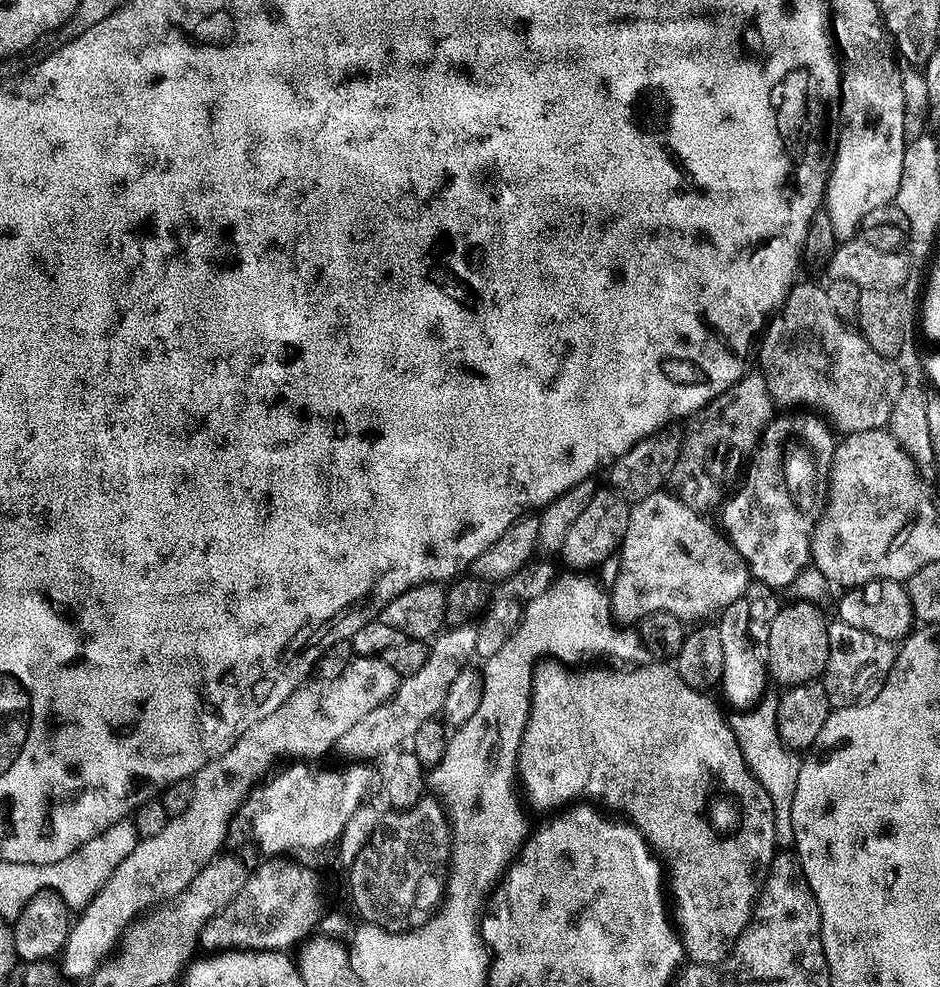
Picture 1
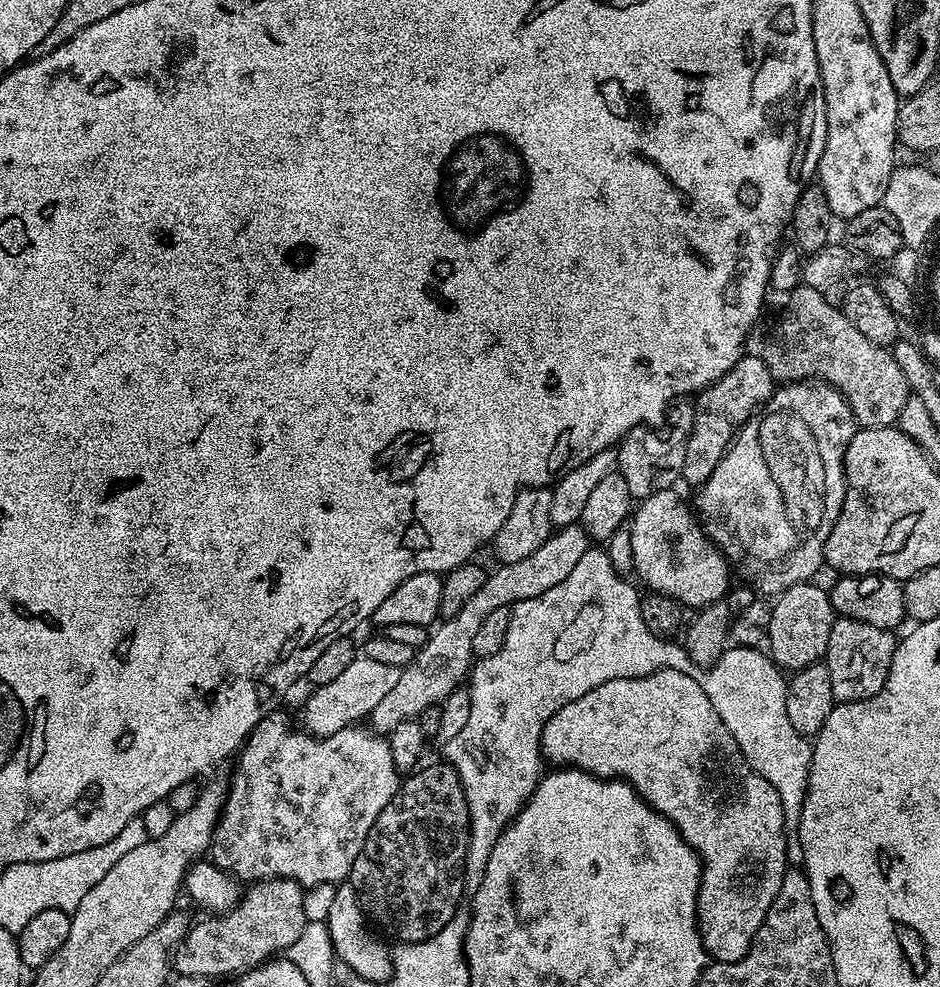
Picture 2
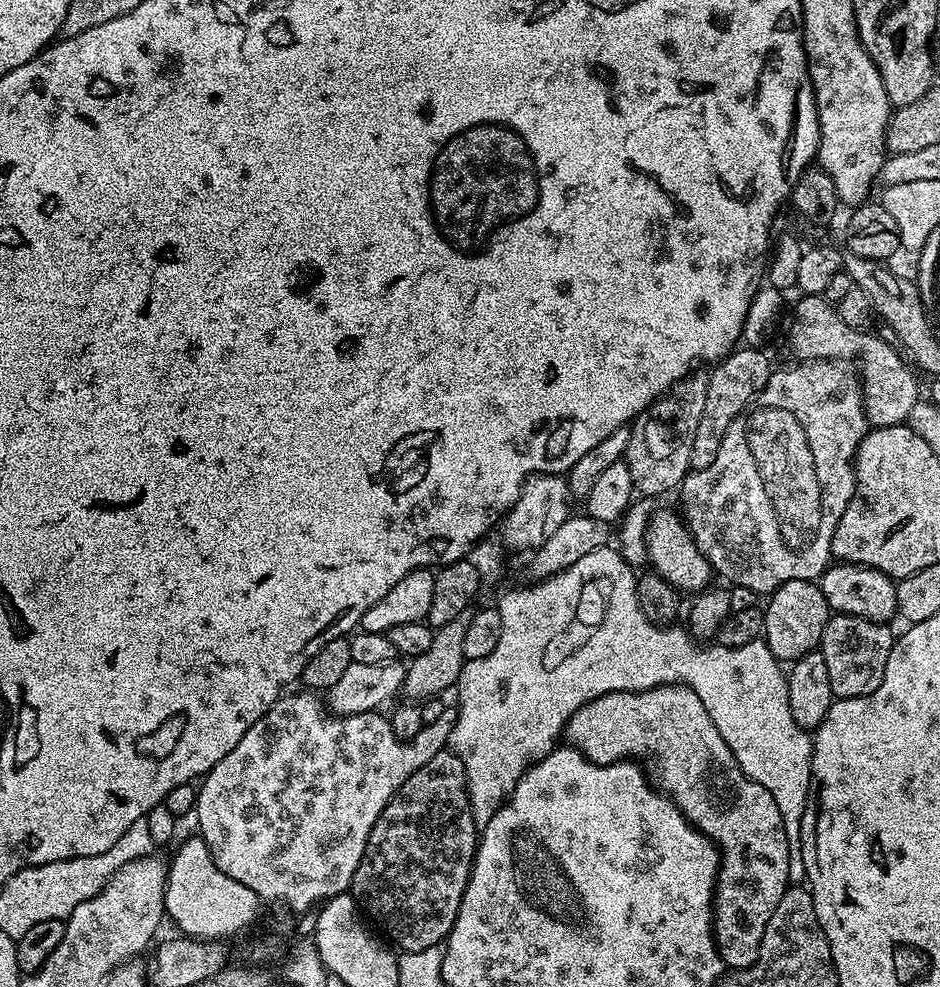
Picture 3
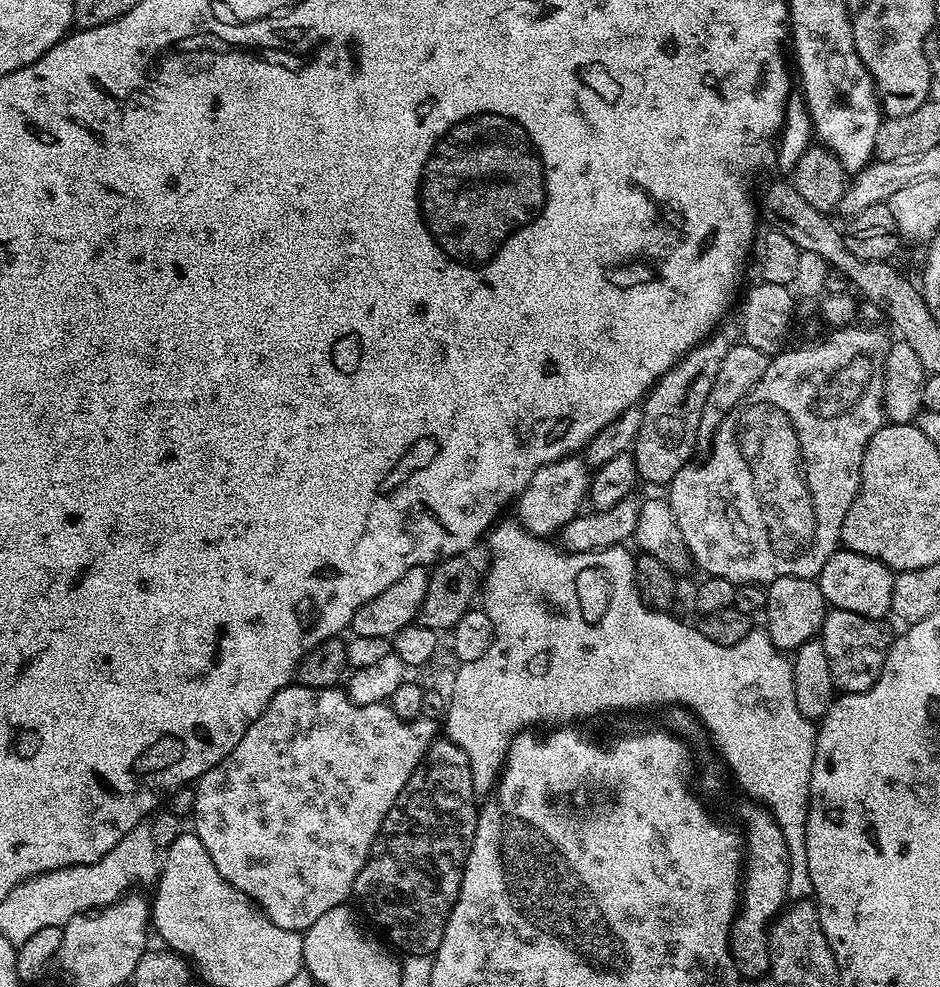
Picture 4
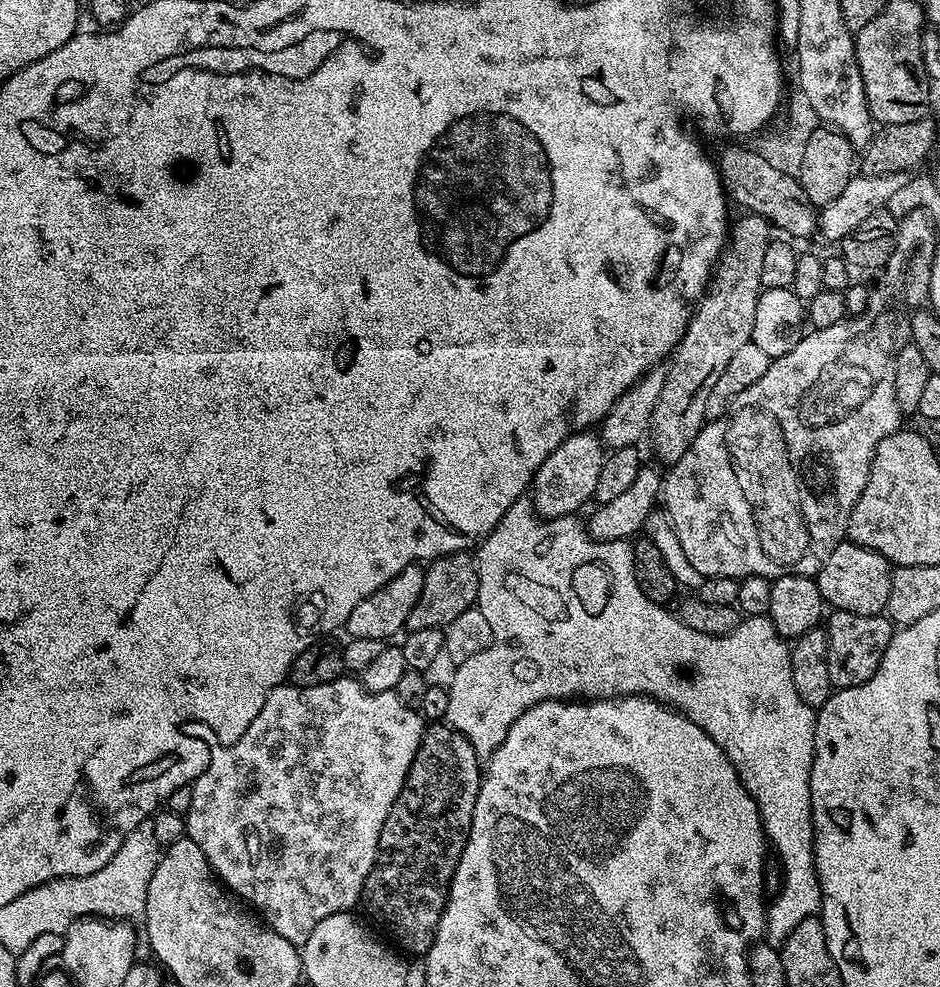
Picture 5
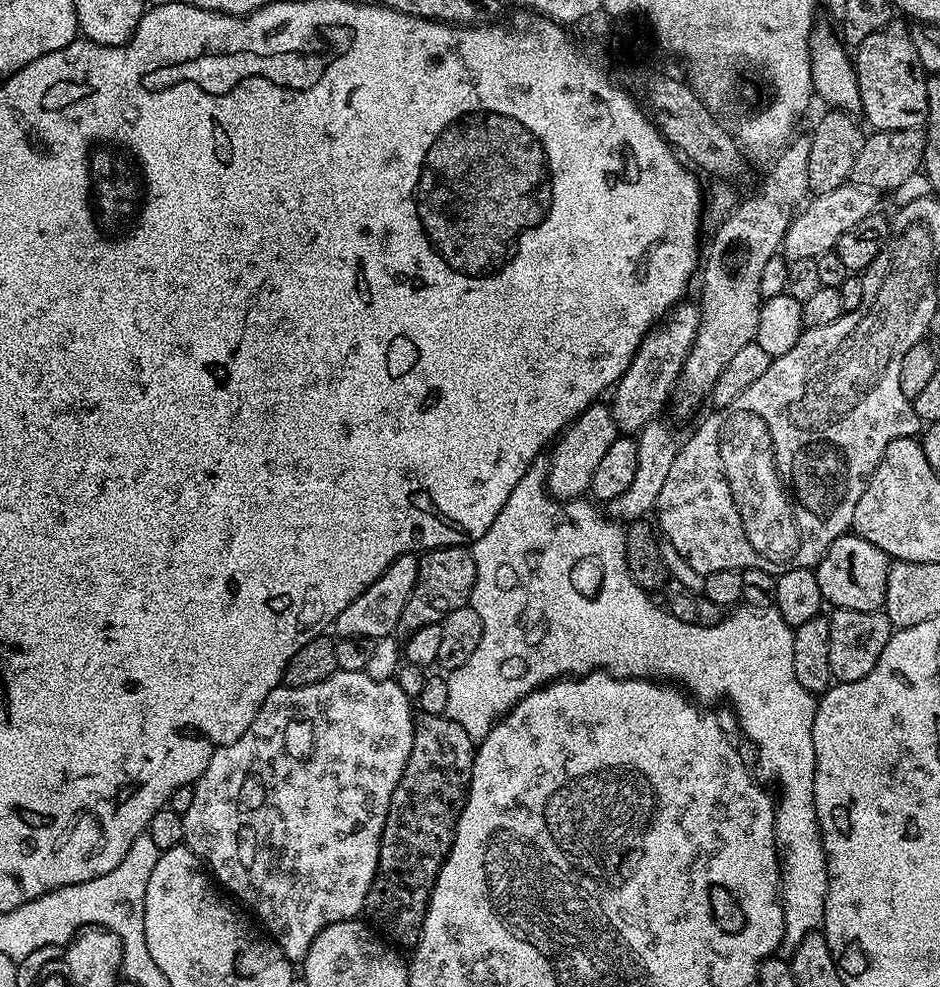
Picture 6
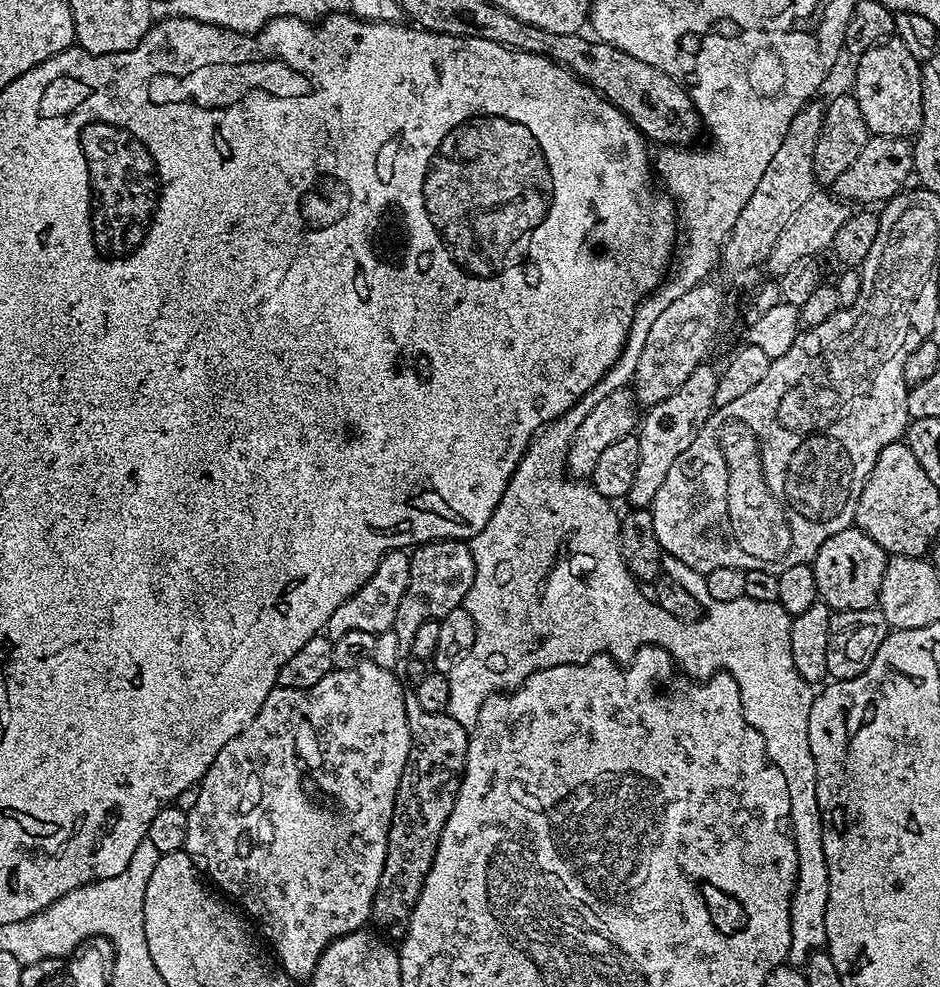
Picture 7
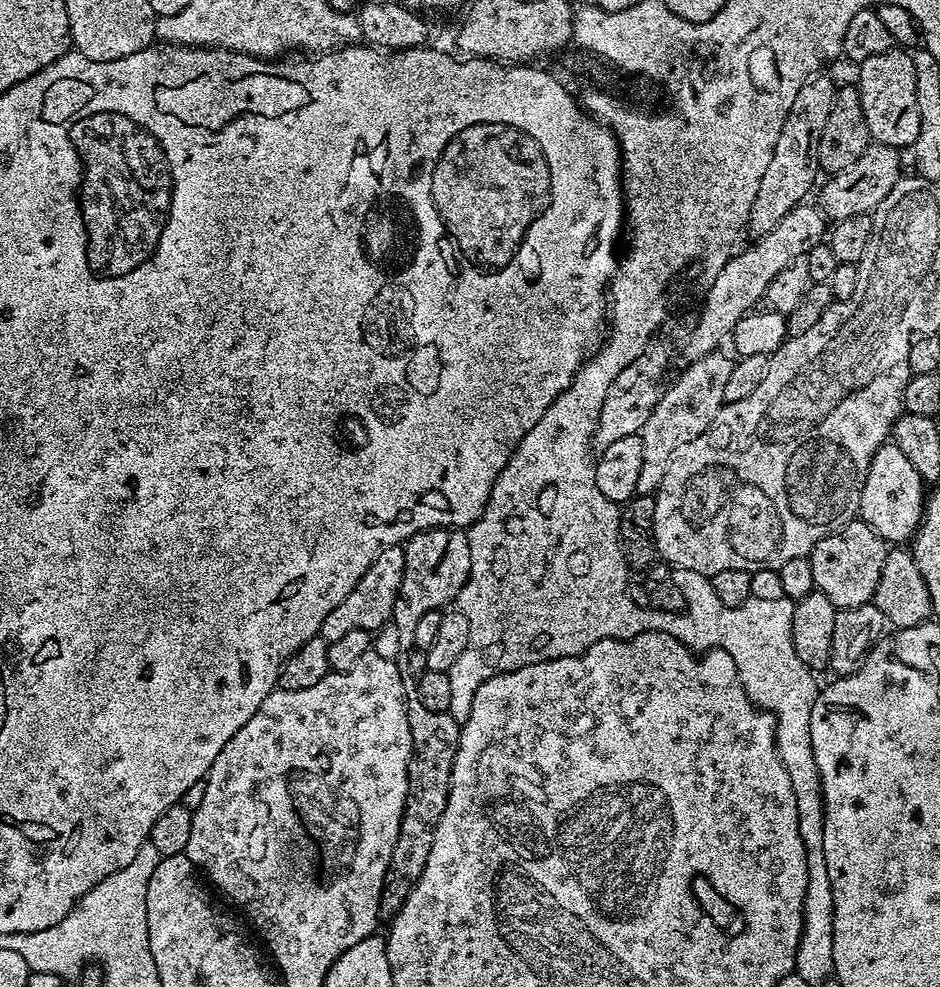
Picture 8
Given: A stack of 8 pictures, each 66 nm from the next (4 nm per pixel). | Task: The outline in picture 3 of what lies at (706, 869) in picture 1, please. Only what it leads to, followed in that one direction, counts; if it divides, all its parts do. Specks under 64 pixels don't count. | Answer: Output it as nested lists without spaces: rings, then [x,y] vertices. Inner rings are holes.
[[[659,684],[657,688],[642,690],[641,692],[607,692],[602,694],[602,698],[594,698],[590,702],[586,702],[586,706],[579,708],[568,719],[568,725],[564,728],[562,736],[571,747],[577,748],[584,757],[588,760],[593,760],[596,764],[617,764],[620,760],[636,762],[648,760],[649,765],[647,764],[647,767],[650,769],[650,776],[655,787],[674,801],[678,806],[678,810],[687,818],[689,824],[693,824],[704,836],[709,836],[711,840],[718,842],[720,874],[716,881],[714,893],[712,934],[716,938],[716,946],[720,950],[720,957],[722,957],[729,969],[750,967],[758,958],[762,934],[766,934],[766,922],[770,922],[770,914],[774,914],[774,910],[778,910],[778,902],[782,902],[782,894],[790,887],[788,878],[790,846],[786,838],[786,826],[782,822],[782,810],[778,810],[778,802],[774,802],[774,798],[770,798],[770,790],[766,790],[766,786],[758,786],[758,782],[754,782],[738,766],[738,758],[734,758],[726,738],[722,738],[722,734],[718,734],[718,726],[714,726],[714,718],[710,718],[706,706],[702,706],[702,698],[698,698],[698,694],[694,694],[694,690],[690,690],[685,684]]]

